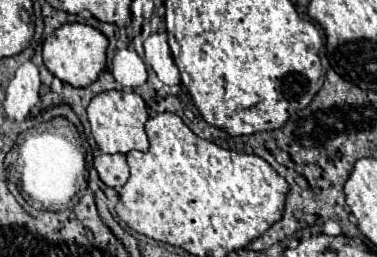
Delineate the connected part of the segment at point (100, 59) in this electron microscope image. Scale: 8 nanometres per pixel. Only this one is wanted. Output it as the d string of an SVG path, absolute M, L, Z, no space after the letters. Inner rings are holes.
M65 23L57 29L57 33L45 39L43 61L45 67L63 83L69 83L73 87L87 87L99 77L99 73L107 65L105 49L107 49L107 37L101 31L83 23Z

